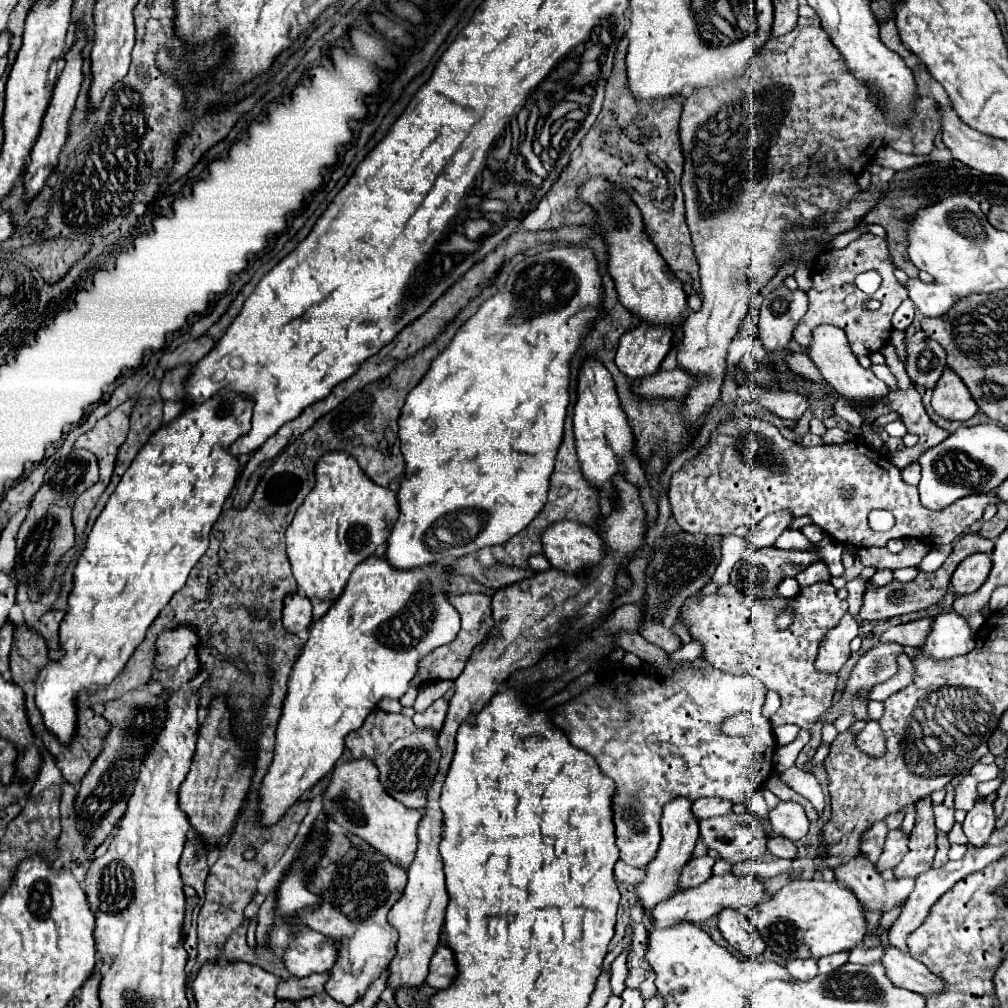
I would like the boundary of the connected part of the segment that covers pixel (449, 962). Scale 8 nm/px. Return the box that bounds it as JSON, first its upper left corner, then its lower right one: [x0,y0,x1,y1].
[426,944,456,990]

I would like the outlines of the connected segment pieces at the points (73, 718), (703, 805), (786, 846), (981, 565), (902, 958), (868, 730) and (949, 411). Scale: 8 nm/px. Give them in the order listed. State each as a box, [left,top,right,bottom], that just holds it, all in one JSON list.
[[34,392,250,746],[692,798,732,820],[768,836,796,860],[952,554,992,594],[880,944,944,994],[856,720,886,756],[932,368,978,420]]

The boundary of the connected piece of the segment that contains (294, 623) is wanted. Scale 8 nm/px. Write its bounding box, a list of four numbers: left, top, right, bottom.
[284,592,312,634]

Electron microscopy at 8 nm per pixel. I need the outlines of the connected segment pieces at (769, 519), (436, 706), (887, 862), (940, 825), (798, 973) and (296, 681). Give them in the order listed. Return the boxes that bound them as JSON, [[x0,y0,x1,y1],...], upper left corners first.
[[744,512,792,550],[414,698,448,730],[876,830,908,872],[934,804,954,834],[786,958,818,980],[258,558,460,826]]

